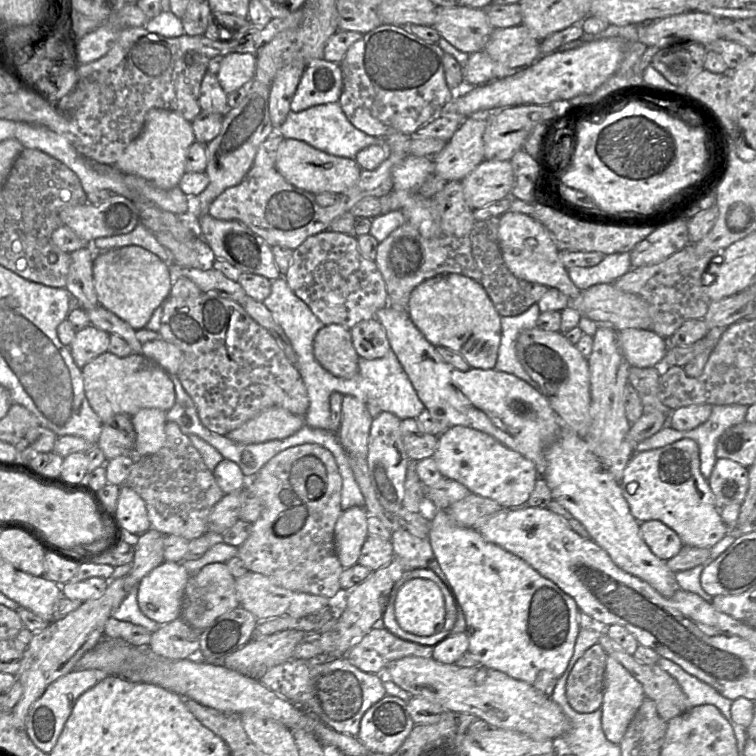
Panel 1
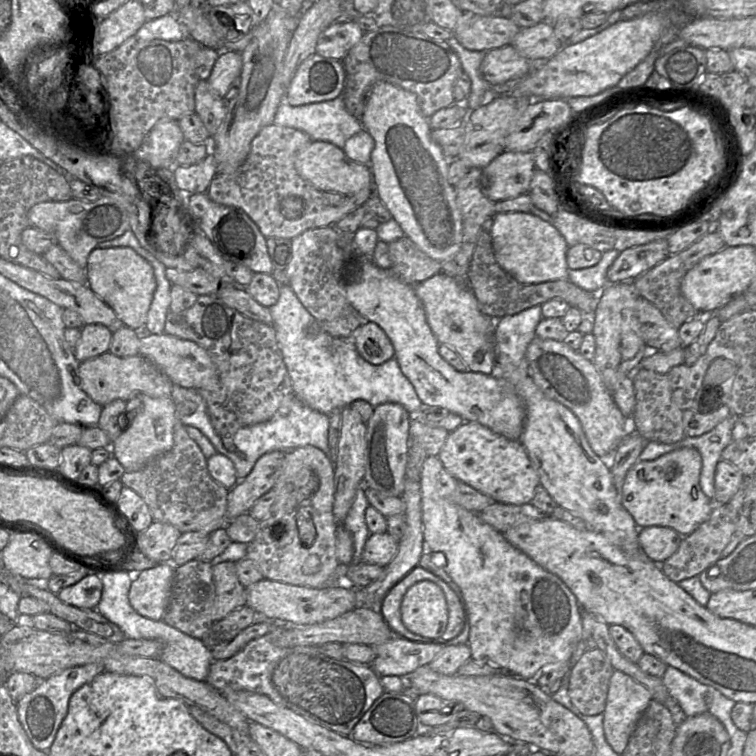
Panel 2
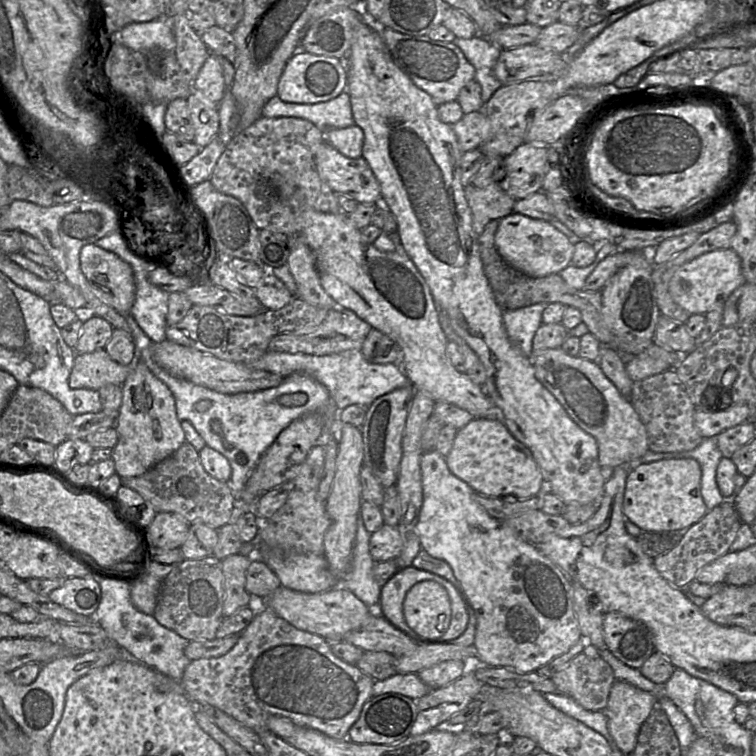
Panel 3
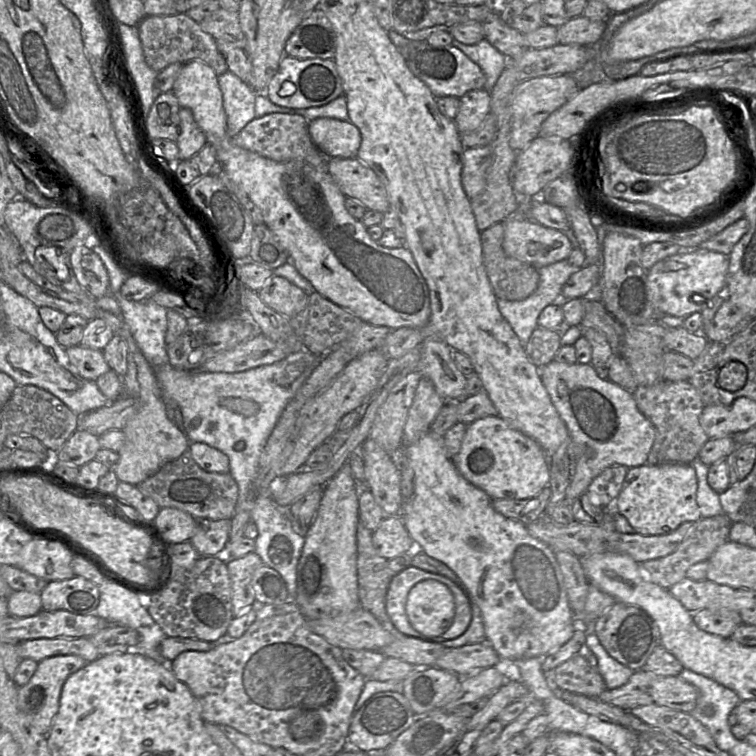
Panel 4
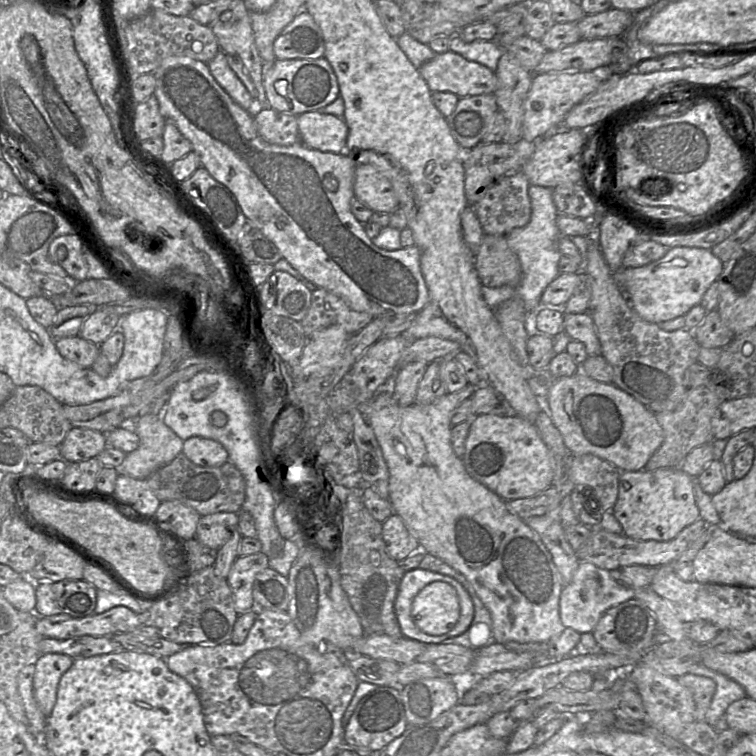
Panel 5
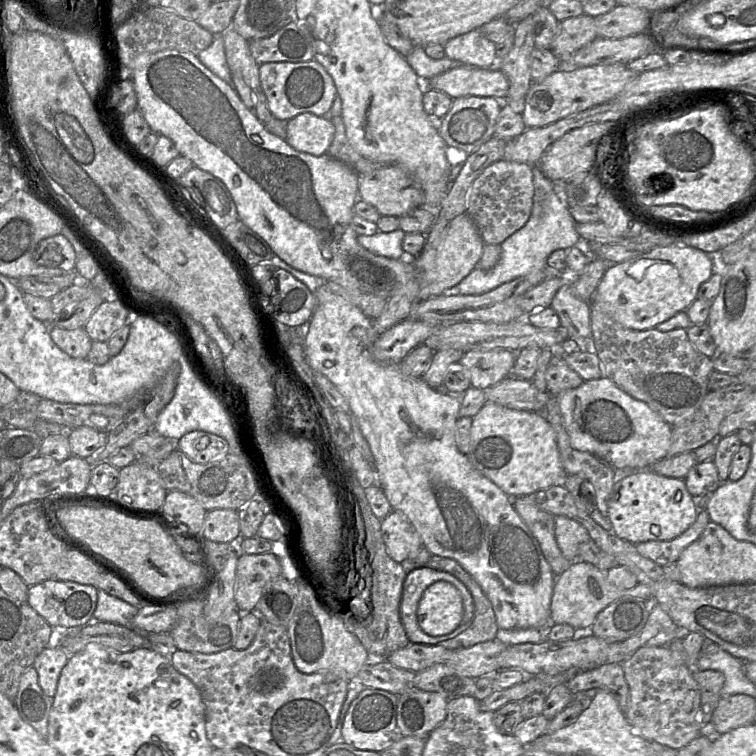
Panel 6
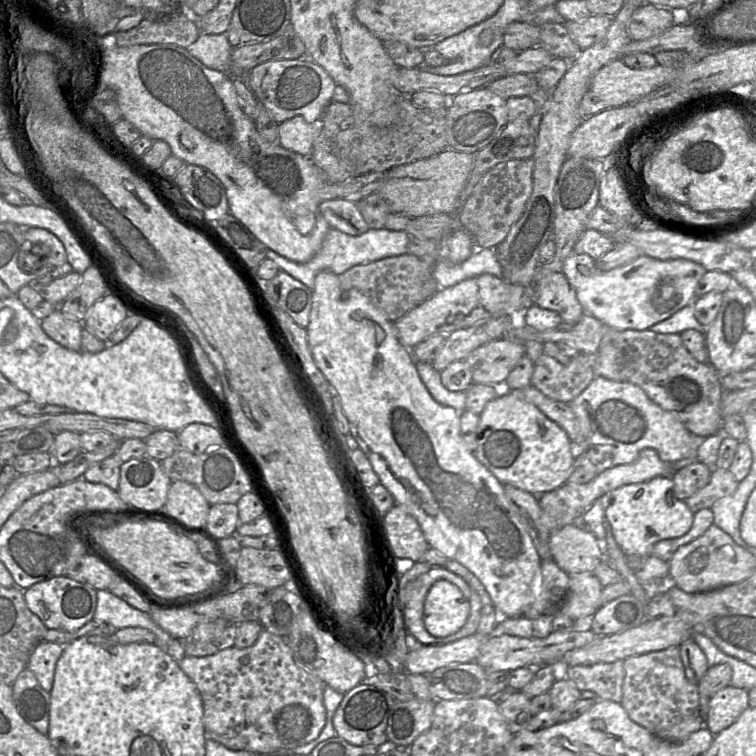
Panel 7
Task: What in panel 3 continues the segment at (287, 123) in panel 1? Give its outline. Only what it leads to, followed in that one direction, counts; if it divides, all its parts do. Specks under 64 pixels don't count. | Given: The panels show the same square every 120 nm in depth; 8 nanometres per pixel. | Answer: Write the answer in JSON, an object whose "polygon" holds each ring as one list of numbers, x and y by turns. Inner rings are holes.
{"polygon":[[346,90,332,100,314,104,288,103,276,95,265,104,262,116,302,118,312,122,322,131,355,124,350,95]]}

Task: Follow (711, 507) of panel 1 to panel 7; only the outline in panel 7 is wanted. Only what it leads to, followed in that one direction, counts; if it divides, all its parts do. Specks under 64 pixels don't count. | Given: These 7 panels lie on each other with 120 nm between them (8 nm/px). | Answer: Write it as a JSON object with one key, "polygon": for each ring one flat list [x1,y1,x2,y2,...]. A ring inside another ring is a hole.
{"polygon":[[655,477,621,486,601,497,604,516,626,556,647,557,657,542,681,537,691,529,694,514,685,501,676,498,673,486,672,477]]}

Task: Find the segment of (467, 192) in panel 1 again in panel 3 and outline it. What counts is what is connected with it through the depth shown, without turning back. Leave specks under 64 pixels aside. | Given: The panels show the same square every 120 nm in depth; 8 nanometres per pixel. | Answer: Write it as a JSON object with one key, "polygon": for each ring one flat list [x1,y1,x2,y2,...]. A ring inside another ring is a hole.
{"polygon":[[524,142,505,156,502,165,506,176,499,183,501,188,516,200,541,191,549,169,548,147]]}

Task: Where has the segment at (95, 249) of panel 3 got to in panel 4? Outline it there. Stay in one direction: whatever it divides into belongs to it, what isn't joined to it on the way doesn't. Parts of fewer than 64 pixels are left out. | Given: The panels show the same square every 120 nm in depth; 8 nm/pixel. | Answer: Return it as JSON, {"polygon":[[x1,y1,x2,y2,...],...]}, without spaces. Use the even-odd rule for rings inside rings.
{"polygon":[[84,245,75,247,70,254,70,263,78,283,94,298,109,293,108,272,93,250]]}

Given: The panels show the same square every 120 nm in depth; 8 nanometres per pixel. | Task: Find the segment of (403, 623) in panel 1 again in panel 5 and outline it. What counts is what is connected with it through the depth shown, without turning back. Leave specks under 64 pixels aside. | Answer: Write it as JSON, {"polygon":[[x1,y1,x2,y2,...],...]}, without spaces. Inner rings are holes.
{"polygon":[[446,582,429,583,413,600,411,618,426,634,439,636,448,633,456,625,459,617,457,592]]}

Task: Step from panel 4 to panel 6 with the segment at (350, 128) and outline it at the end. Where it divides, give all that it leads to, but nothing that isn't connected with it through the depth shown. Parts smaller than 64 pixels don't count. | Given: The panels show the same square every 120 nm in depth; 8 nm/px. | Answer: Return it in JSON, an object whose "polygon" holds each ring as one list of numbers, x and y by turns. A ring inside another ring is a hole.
{"polygon":[[302,113,287,122,285,141,295,150,314,156,327,153,335,134,331,120]]}

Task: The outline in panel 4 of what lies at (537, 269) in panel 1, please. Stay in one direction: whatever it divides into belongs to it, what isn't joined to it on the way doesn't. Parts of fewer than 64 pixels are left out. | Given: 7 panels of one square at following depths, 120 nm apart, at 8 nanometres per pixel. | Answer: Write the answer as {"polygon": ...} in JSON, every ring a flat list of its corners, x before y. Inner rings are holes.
{"polygon":[[517,213,503,223,505,253,536,269,567,260,574,249,564,232,517,216]]}

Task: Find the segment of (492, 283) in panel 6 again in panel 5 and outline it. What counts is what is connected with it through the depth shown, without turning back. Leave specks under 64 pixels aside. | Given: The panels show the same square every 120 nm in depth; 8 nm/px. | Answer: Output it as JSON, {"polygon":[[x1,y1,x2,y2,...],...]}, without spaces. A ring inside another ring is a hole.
{"polygon":[[530,185,528,194,531,201,530,221,525,226,515,228,506,235,508,246,520,260,522,279,516,287,509,285,501,287,482,286,483,298,492,309,496,309,513,296,519,296,523,299,528,313,538,310,541,307,542,293,560,274,558,262,562,254,558,249,558,242,562,234,556,224,559,212,553,201,553,189]]}

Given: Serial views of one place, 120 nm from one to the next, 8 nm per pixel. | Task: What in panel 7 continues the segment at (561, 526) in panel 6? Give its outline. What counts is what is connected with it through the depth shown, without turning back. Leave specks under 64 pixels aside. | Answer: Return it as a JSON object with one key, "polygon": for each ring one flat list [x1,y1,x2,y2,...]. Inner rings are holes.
{"polygon":[[570,524,550,536,552,559,567,574,593,572,603,560,600,541,585,528]]}

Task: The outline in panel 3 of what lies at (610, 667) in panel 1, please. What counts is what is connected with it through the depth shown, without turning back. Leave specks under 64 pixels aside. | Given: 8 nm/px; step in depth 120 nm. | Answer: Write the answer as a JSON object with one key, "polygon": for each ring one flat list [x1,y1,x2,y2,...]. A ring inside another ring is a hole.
{"polygon":[[615,680,608,696,606,714,610,735,623,754,633,752,641,725,656,705,656,694]]}

